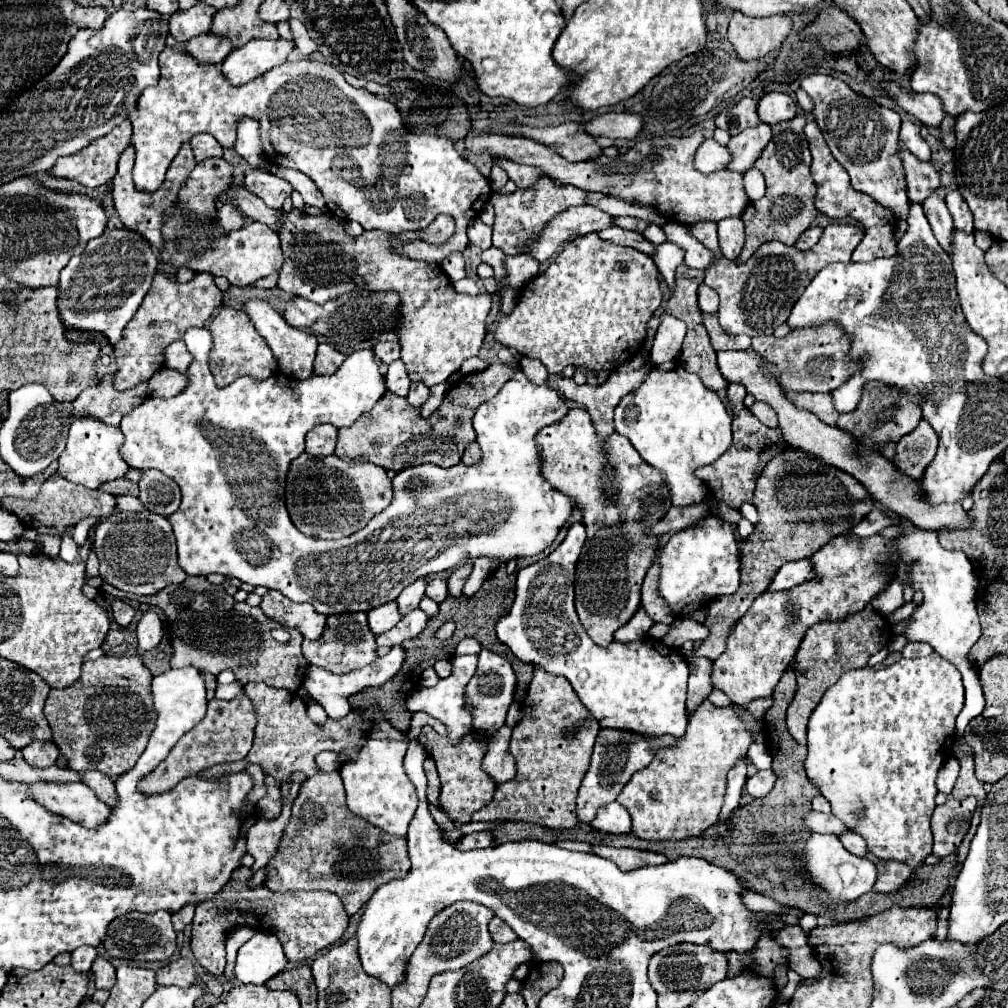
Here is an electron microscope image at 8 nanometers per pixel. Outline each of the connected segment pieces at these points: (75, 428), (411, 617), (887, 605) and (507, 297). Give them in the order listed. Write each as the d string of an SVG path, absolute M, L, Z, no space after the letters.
M74 416L66 450L58 458L58 474L74 484L82 484L92 490L108 480L120 478L128 472L128 464L122 462L122 458L118 456L118 448L122 446L122 442L124 434L118 426L110 426L92 416Z
M414 608L412 612L402 616L402 620L392 630L376 636L376 642L378 642L378 646L402 644L404 640L410 640L410 638L418 636L424 630L426 622L428 622L428 614L424 614L420 608Z
M902 522L900 528L904 528L904 536L896 538L898 544L898 568L894 570L896 578L886 586L882 594L878 594L872 600L872 606L880 614L894 614L902 606L902 590L900 590L900 574L904 574L904 562L912 558L912 586L914 590L924 592L922 606L914 612L912 626L904 632L908 640L928 642L942 658L952 662L964 680L966 688L966 704L962 708L962 714L956 718L956 732L958 736L964 734L964 728L972 718L982 714L984 710L984 692L982 684L978 680L976 668L972 668L972 662L968 660L968 652L974 646L974 642L980 638L980 622L976 614L976 594L978 594L978 576L974 570L972 560L964 552L944 552L944 548L938 542L936 532L918 530L910 522Z
M504 288L502 292L502 312L508 314L516 302L516 296L518 296L518 290L510 290L510 288Z

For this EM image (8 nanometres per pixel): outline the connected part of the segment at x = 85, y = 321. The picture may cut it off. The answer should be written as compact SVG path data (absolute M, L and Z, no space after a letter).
M128 228L106 230L102 236L90 240L82 254L72 256L68 266L60 274L58 306L64 326L102 332L111 345L117 344L122 339L124 326L132 320L138 306L142 304L144 294L152 284L152 272L156 272L156 250L148 244L148 240L142 234Z

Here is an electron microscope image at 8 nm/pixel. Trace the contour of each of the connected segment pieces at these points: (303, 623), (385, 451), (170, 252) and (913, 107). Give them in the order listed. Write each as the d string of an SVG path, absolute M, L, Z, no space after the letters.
M268 590L262 596L260 608L268 618L272 618L274 622L278 622L282 626L296 628L300 634L304 634L304 638L320 638L320 634L324 630L326 616L318 614L312 608L312 604L308 604L308 602L304 602L304 604L292 602L278 590Z
M490 364L484 372L466 374L448 390L440 408L426 420L420 418L420 408L410 406L406 398L386 392L376 402L372 412L362 414L348 428L338 428L336 454L344 460L372 462L386 470L402 470L404 466L426 462L450 468L460 462L468 444L476 440L476 434L472 430L472 414L480 404L490 400L500 390L500 386L512 376L512 370L514 366L510 364Z
M208 158L208 160L202 160L196 164L196 168L192 170L184 190L180 190L180 206L164 222L164 238L168 238L168 242L166 242L166 248L160 250L160 256L164 260L172 262L174 266L188 266L194 272L210 272L212 276L223 276L234 286L245 287L254 284L260 278L266 278L266 276L278 272L284 258L282 258L278 234L262 222L252 222L246 228L240 228L240 230L228 234L222 234L216 228L214 198L230 186L232 176L234 176L232 166L224 158Z
M890 82L886 86L886 92L912 116L916 116L924 126L928 128L940 128L940 122L944 120L942 102L934 94L916 94L916 92L904 92L898 84Z

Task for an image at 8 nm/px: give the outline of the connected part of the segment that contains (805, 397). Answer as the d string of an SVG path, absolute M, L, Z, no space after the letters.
M782 384L780 388L784 390L784 394L790 398L790 402L796 408L808 410L814 416L818 416L824 424L828 426L836 426L838 420L838 410L834 408L834 400L832 394L814 394L814 392L794 392L794 390L786 390Z

